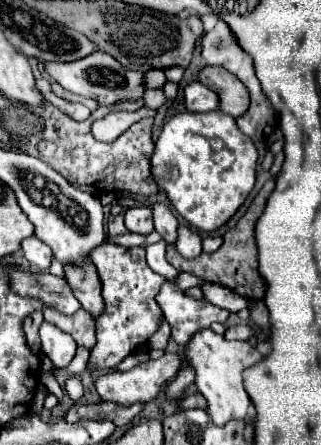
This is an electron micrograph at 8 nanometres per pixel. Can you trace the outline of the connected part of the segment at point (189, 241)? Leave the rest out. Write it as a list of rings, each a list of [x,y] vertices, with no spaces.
[[[179,225],[177,251],[187,259],[193,259],[201,253],[201,237],[195,231],[191,231],[187,225]]]

